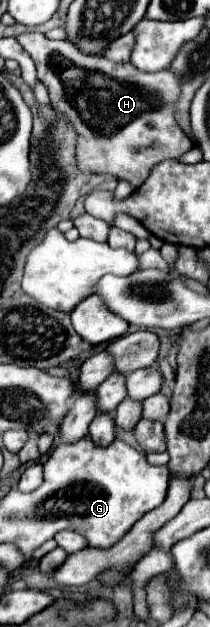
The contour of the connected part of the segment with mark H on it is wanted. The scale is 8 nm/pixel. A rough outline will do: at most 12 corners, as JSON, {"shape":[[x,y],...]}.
{"shape":[[18,36],[78,168],[140,186],[192,148],[180,80]]}

